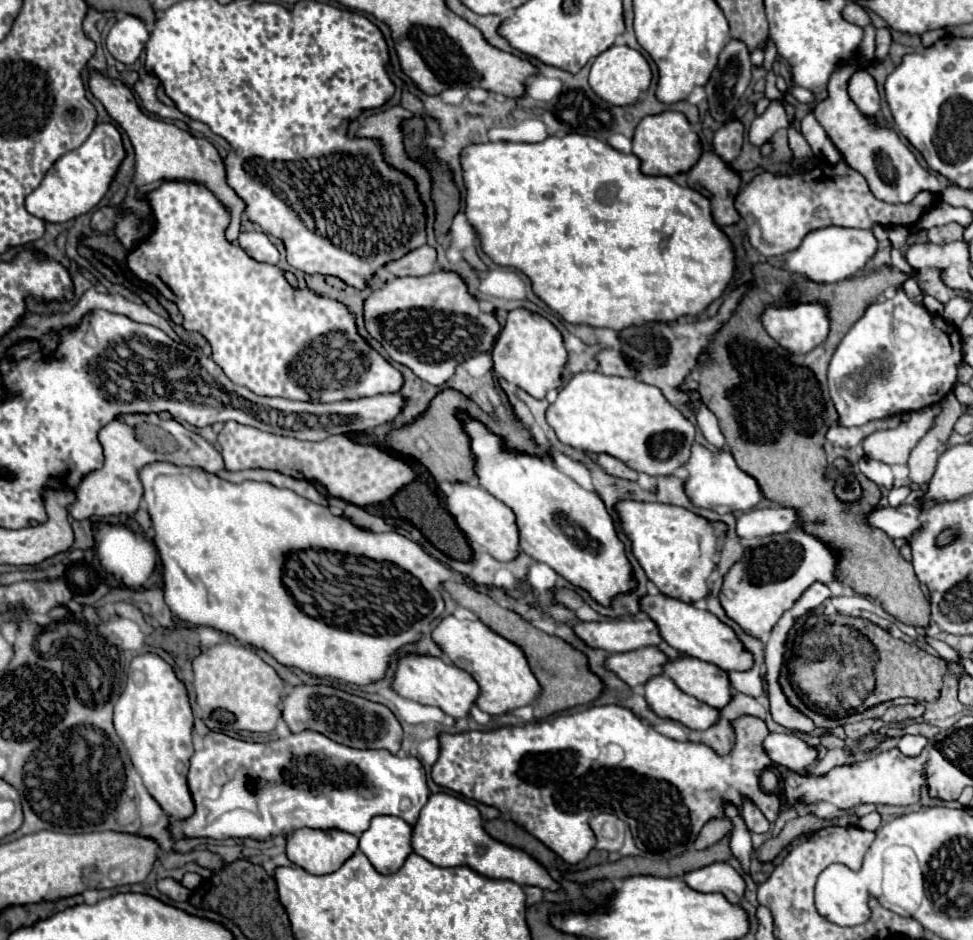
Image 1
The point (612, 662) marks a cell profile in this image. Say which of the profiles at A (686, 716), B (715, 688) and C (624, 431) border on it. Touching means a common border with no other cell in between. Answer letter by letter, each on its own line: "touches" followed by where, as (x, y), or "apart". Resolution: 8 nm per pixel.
A: touches (648, 679)
B: touches (662, 664)
C: apart

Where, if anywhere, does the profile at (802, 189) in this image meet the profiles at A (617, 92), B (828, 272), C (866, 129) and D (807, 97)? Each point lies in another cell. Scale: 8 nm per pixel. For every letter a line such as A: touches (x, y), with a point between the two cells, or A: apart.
A: apart
B: touches (824, 227)
C: touches (877, 197)
D: apart

